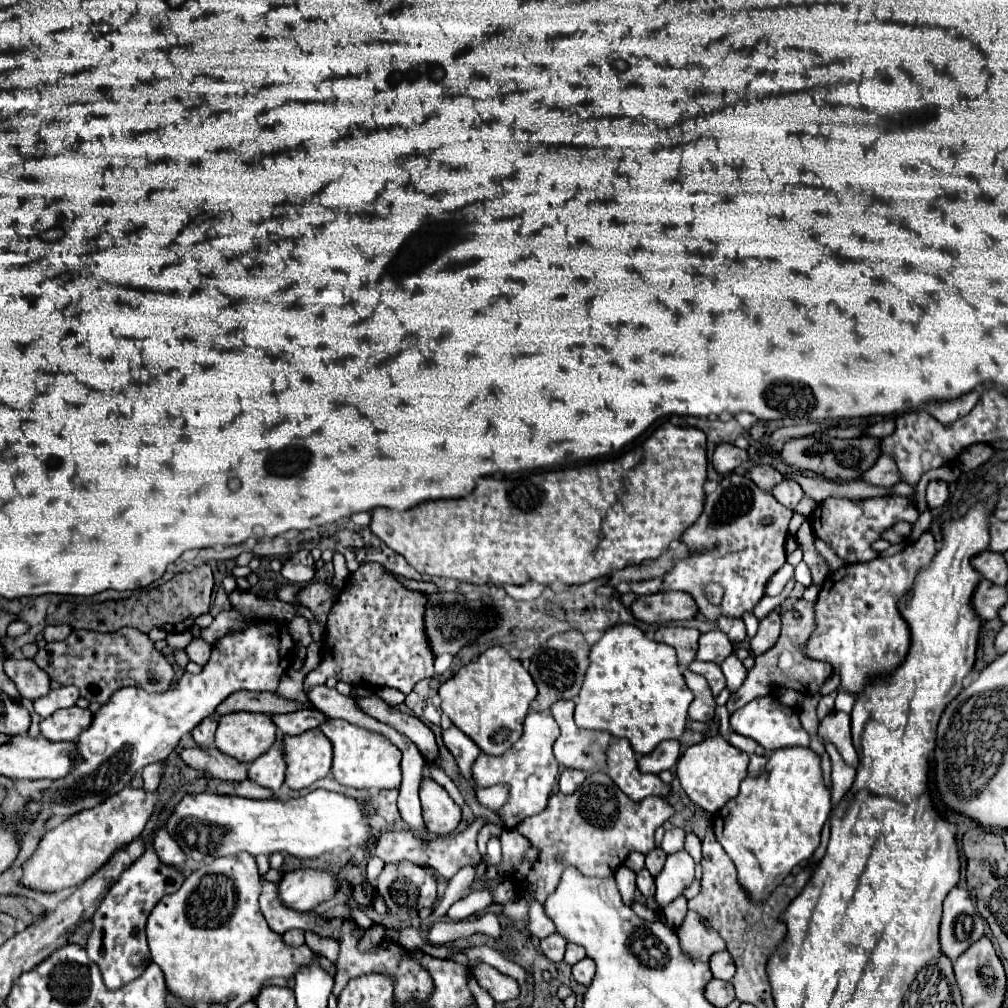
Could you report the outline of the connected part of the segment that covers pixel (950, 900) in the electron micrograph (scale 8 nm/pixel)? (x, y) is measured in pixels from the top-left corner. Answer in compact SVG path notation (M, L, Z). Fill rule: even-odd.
M952 888L944 900L940 948L952 962L984 936L984 920L976 912L966 888Z

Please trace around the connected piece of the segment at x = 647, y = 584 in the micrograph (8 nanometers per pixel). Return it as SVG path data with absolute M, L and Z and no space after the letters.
M652 578L652 580L642 580L642 582L634 582L632 584L632 592L634 594L656 594L662 588L662 578Z

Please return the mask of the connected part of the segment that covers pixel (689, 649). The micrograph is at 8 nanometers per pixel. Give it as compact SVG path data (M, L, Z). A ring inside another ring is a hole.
M662 626L654 632L656 642L664 642L676 648L680 668L688 668L690 662L696 658L698 638L700 632L696 628L684 628L684 626Z

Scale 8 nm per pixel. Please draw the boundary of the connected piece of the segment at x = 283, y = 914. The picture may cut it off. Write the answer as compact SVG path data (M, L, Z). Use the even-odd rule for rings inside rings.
M266 878L260 880L262 884L262 894L260 894L260 908L262 914L268 922L268 926L278 932L284 934L290 928L300 928L300 930L314 930L318 926L326 926L330 924L330 918L316 914L316 912L298 912L288 908L280 896L278 896L278 884L270 882Z

